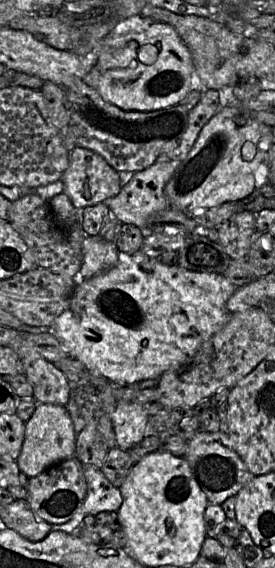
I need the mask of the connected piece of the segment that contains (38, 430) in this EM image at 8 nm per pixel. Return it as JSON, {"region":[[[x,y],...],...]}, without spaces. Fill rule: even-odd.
{"region":[[[37,404],[31,418],[25,422],[25,439],[16,460],[21,473],[32,478],[63,460],[75,457],[76,438],[72,419],[65,406]]]}

